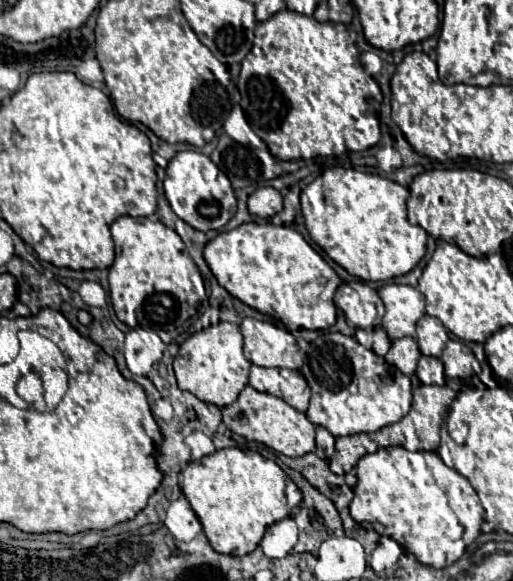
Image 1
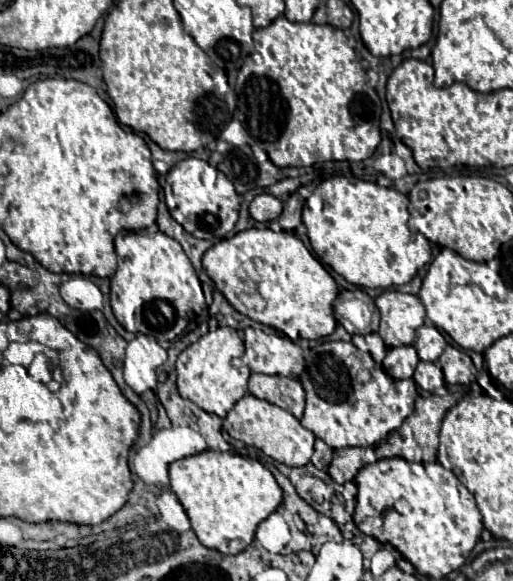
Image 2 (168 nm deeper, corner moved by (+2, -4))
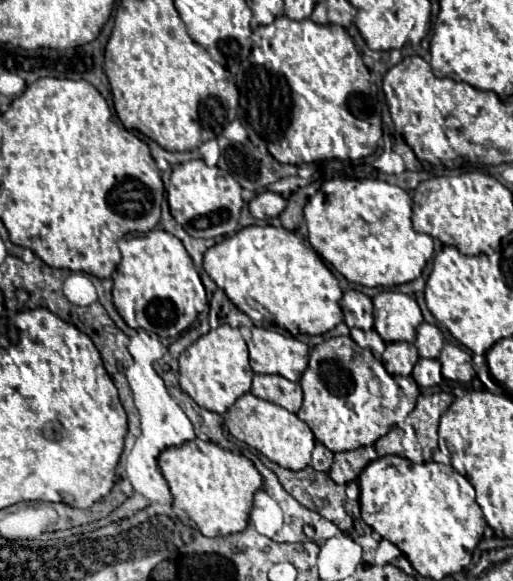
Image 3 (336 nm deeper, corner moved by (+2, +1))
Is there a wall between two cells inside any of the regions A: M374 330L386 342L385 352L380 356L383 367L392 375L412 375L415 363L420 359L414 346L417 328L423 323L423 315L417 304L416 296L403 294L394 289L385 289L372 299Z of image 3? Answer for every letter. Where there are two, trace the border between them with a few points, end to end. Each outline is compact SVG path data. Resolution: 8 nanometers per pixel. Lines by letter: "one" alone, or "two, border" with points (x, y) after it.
A: two, border (386, 343), (397, 340), (413, 343)

